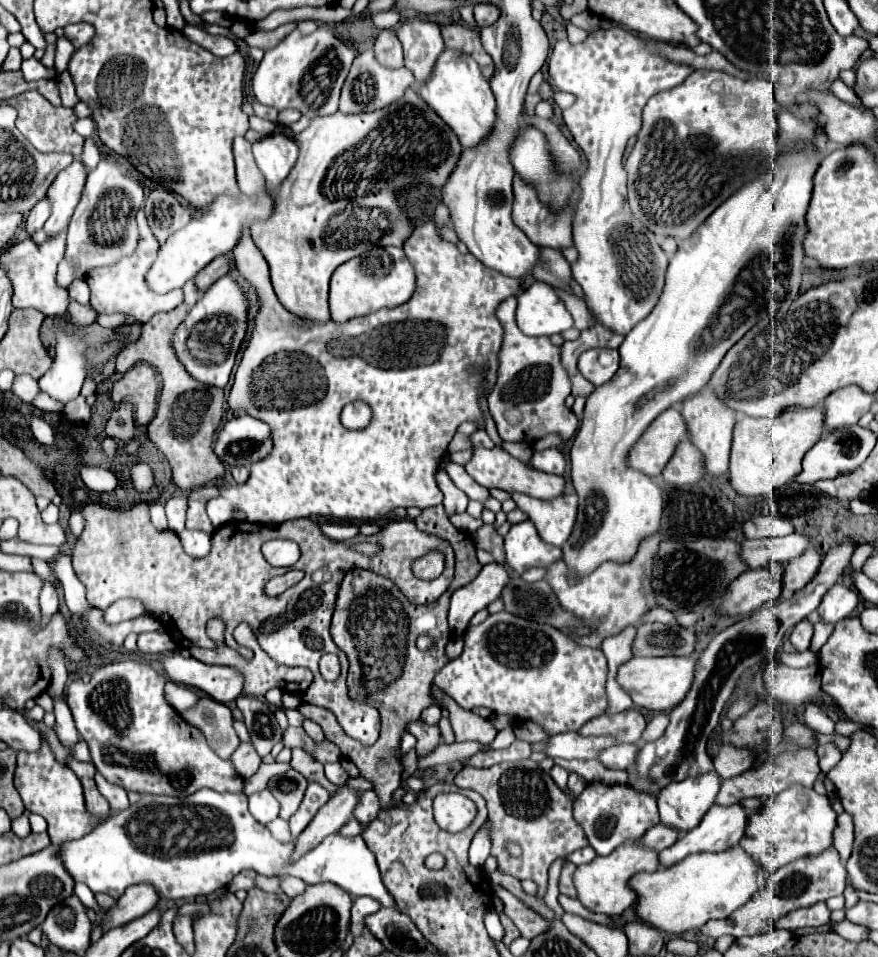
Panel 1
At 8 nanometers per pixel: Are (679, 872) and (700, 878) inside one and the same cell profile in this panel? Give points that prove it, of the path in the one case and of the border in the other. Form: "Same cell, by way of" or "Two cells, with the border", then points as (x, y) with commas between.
Same cell, by way of (688, 881)

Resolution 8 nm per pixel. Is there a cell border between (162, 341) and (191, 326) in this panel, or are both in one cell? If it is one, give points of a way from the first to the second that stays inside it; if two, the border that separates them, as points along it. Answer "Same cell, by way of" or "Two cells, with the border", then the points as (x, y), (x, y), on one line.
Two cells, with the border (189, 308), (189, 313), (184, 321), (178, 325), (172, 337), (173, 350), (188, 373)

